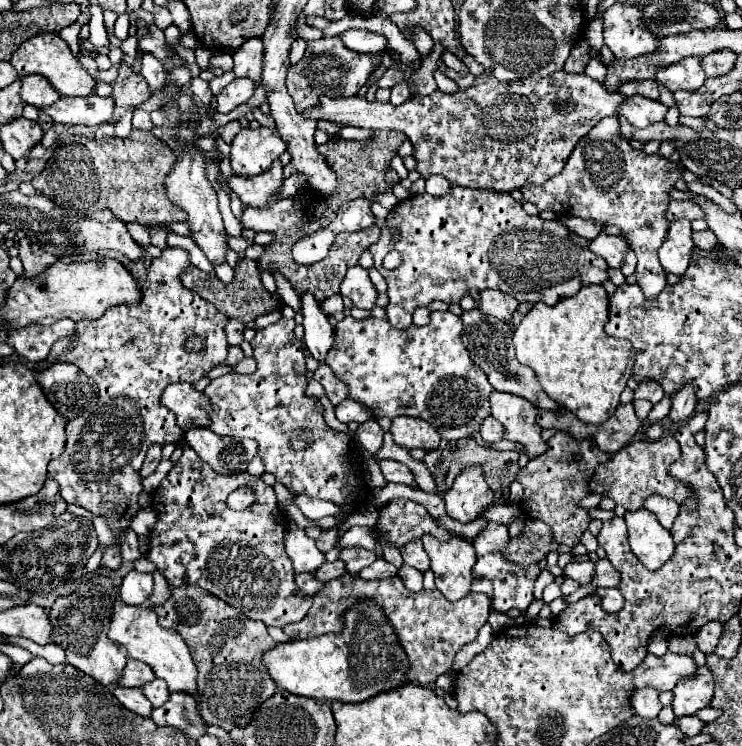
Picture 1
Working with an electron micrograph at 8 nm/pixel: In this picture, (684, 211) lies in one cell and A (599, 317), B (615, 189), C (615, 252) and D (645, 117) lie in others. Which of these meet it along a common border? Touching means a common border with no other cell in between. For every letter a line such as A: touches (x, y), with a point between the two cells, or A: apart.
A: apart
B: touches (665, 211)
C: apart
D: apart

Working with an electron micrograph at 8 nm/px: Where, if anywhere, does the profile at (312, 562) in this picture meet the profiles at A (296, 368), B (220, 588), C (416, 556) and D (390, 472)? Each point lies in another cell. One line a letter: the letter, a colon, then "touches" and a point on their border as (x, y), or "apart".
A: touches (319, 548)
B: touches (285, 551)
C: apart
D: apart

